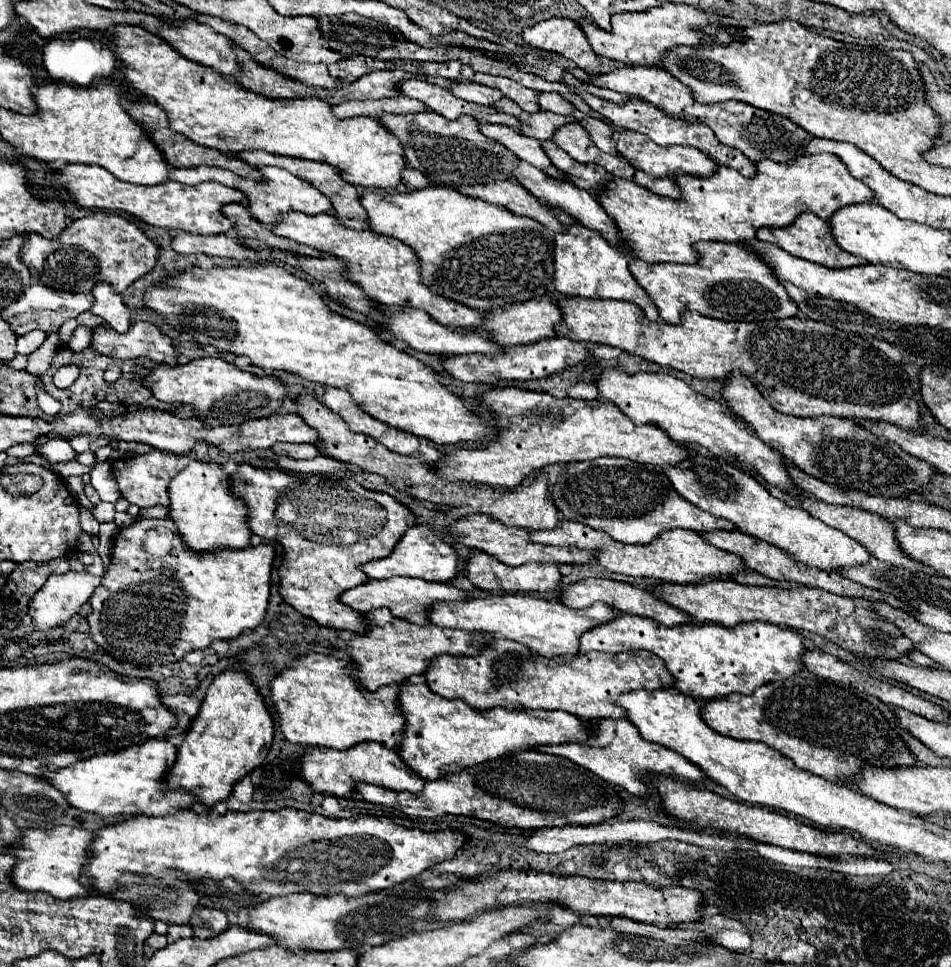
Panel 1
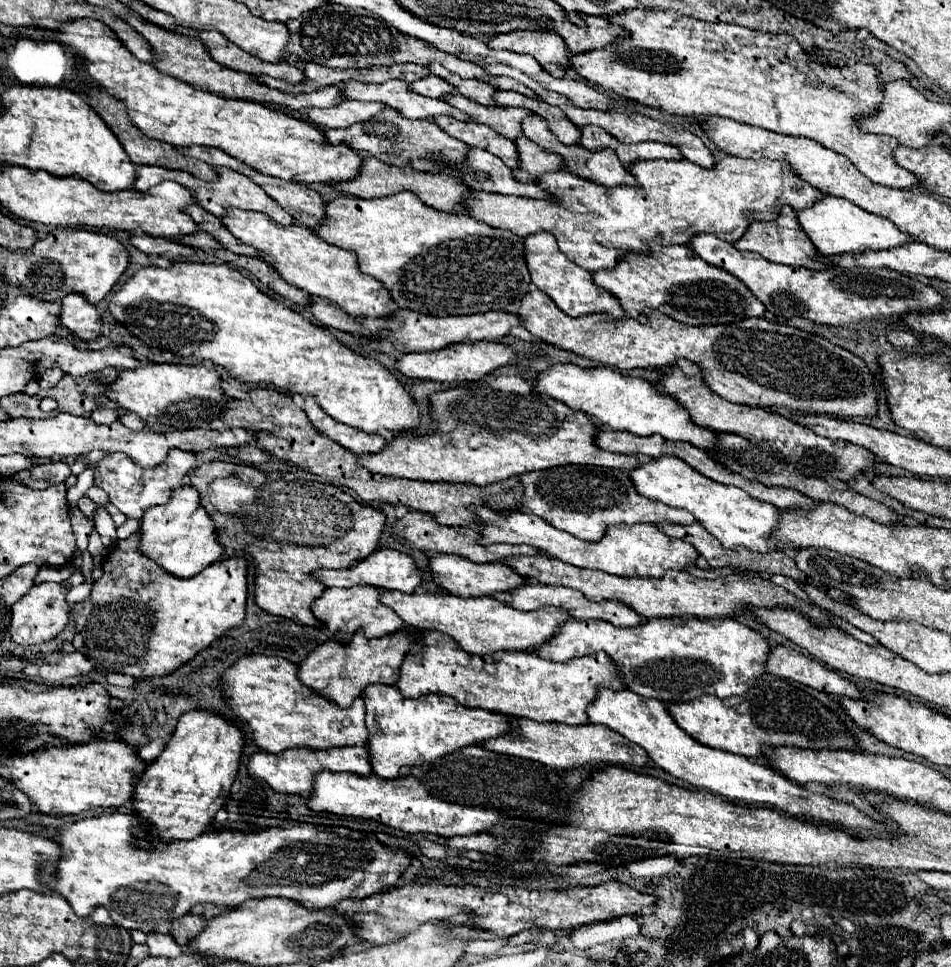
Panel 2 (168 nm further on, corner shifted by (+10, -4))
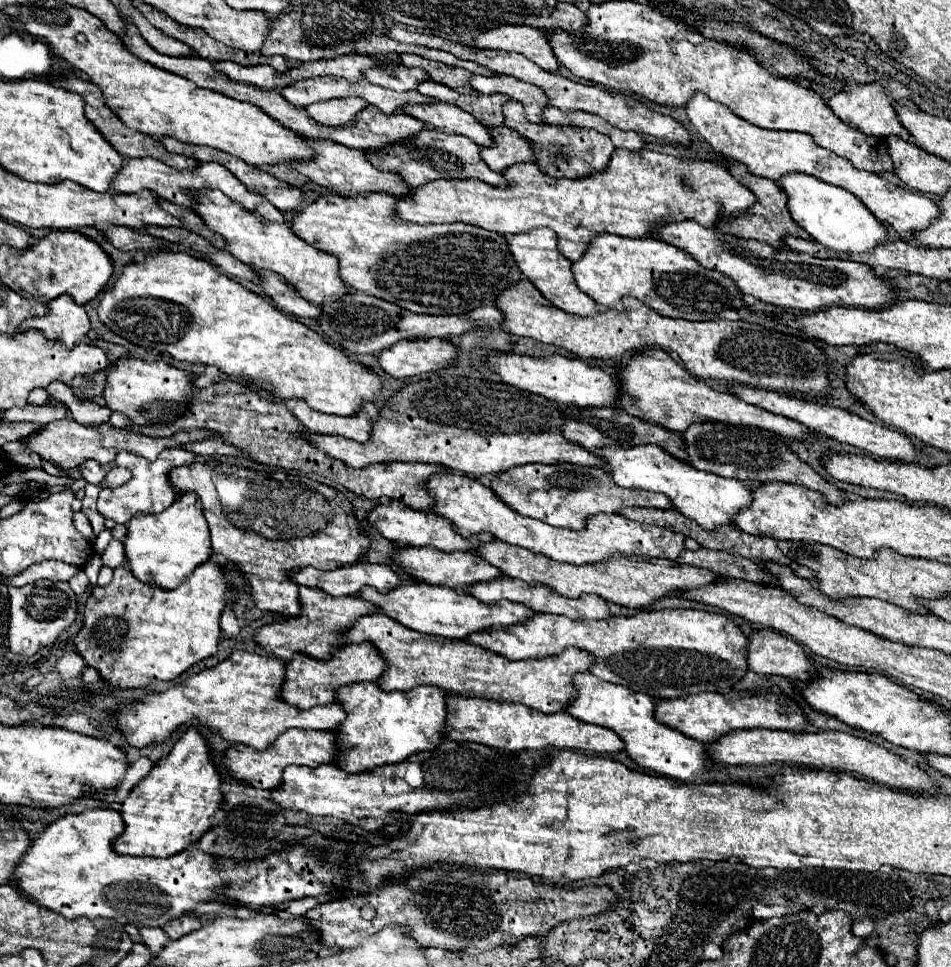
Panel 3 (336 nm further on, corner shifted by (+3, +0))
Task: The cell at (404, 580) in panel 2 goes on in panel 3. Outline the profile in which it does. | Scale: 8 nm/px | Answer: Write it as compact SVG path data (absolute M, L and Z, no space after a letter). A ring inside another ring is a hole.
M354 563L344 565L334 571L320 571L314 567L302 567L288 571L288 577L298 585L308 585L310 589L326 591L328 595L356 595L364 585L374 587L376 591L390 591L398 587L398 575L386 565L370 565L370 563Z

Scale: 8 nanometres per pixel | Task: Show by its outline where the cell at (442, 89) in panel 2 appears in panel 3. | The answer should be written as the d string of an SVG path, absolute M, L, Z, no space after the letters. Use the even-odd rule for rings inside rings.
M404 65L374 67L374 69L366 71L366 81L400 91L400 93L414 89L418 83L422 83L426 79L428 79L426 71L420 71L418 67L404 67Z

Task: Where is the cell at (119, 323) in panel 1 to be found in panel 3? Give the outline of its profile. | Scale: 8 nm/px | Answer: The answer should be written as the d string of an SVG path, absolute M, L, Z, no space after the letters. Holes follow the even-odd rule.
M60 295L58 299L48 303L46 315L26 319L26 323L18 327L18 333L24 333L28 329L42 331L46 339L60 341L66 347L74 347L76 341L86 339L86 333L90 331L90 319L84 307L76 305L70 295Z

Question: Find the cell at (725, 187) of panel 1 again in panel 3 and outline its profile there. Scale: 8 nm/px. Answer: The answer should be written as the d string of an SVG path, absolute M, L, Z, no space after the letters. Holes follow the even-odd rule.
M614 149L610 163L602 171L594 171L594 175L582 179L554 179L544 175L534 163L518 163L514 167L506 167L502 177L508 181L506 187L492 187L482 183L480 179L450 179L450 181L430 181L418 189L412 189L410 195L396 199L394 217L418 225L430 223L468 223L482 227L486 231L494 231L500 235L530 231L532 227L550 227L558 235L558 251L576 261L584 255L588 241L594 235L612 233L620 237L646 237L650 229L656 225L664 225L670 221L686 221L694 219L700 225L712 227L718 223L720 207L724 207L724 217L742 215L756 199L726 171L722 163L704 161L704 159L688 159L688 157L670 157L662 153L654 153L648 149L628 151Z

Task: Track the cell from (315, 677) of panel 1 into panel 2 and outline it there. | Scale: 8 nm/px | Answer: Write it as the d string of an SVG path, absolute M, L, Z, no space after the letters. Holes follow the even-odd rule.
M267 655L241 657L225 671L221 689L227 695L231 709L251 727L255 743L267 753L281 753L291 747L311 747L315 751L323 751L345 745L367 745L369 731L365 727L363 697L343 709L319 695L315 689L303 685L297 673L297 663ZM343 719L351 719L351 725L345 727Z

